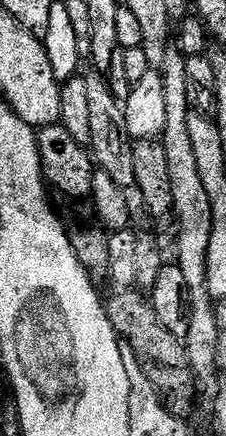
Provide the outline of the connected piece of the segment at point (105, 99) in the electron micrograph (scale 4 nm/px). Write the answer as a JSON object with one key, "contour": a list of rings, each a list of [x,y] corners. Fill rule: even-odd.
{"contour":[[[89,73],[84,76],[87,81],[87,98],[89,99],[91,120],[91,141],[88,146],[100,170],[106,171],[111,179],[119,185],[125,193],[130,220],[134,224],[150,222],[151,216],[143,199],[143,193],[137,188],[135,179],[135,157],[133,144],[135,140],[129,136],[127,117],[122,100],[111,93],[108,78],[101,73]]]}

